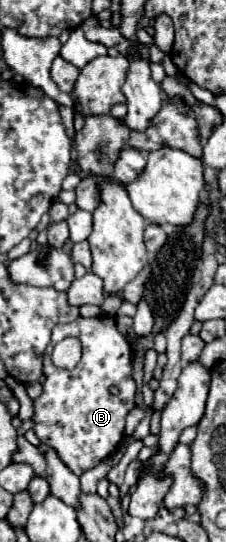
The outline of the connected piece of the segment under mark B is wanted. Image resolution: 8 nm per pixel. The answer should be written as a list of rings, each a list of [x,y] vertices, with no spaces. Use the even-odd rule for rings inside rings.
[[[77,318],[75,322],[55,326],[53,338],[43,354],[43,366],[47,380],[43,382],[43,394],[35,400],[33,430],[43,444],[57,452],[57,456],[69,466],[69,470],[73,470],[73,474],[81,476],[103,462],[121,444],[125,434],[125,416],[131,408],[135,408],[131,344],[117,330],[113,318]],[[67,336],[81,340],[83,356],[73,370],[57,368],[51,362],[53,346]],[[111,386],[115,386],[119,392],[111,394]]]

